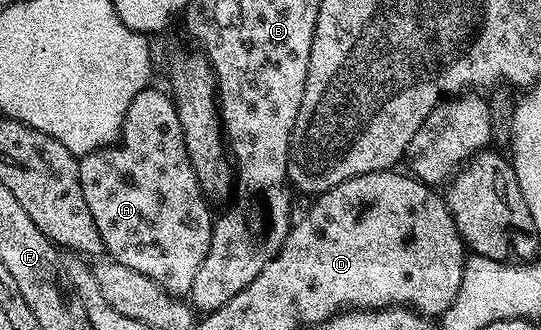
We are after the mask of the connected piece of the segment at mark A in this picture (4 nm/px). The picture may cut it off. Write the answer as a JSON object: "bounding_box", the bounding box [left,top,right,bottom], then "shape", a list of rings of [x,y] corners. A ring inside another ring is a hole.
{"bounding_box":[79,85,213,297],"shape":[[[149,85],[137,93],[129,113],[125,113],[118,140],[79,159],[81,193],[85,193],[85,205],[89,205],[97,233],[101,233],[104,252],[114,262],[145,273],[145,277],[157,281],[169,294],[183,297],[190,292],[193,277],[197,277],[197,269],[201,269],[201,261],[209,253],[213,211],[207,208],[209,200],[193,173],[172,96],[163,91],[154,91],[154,86]]]}

